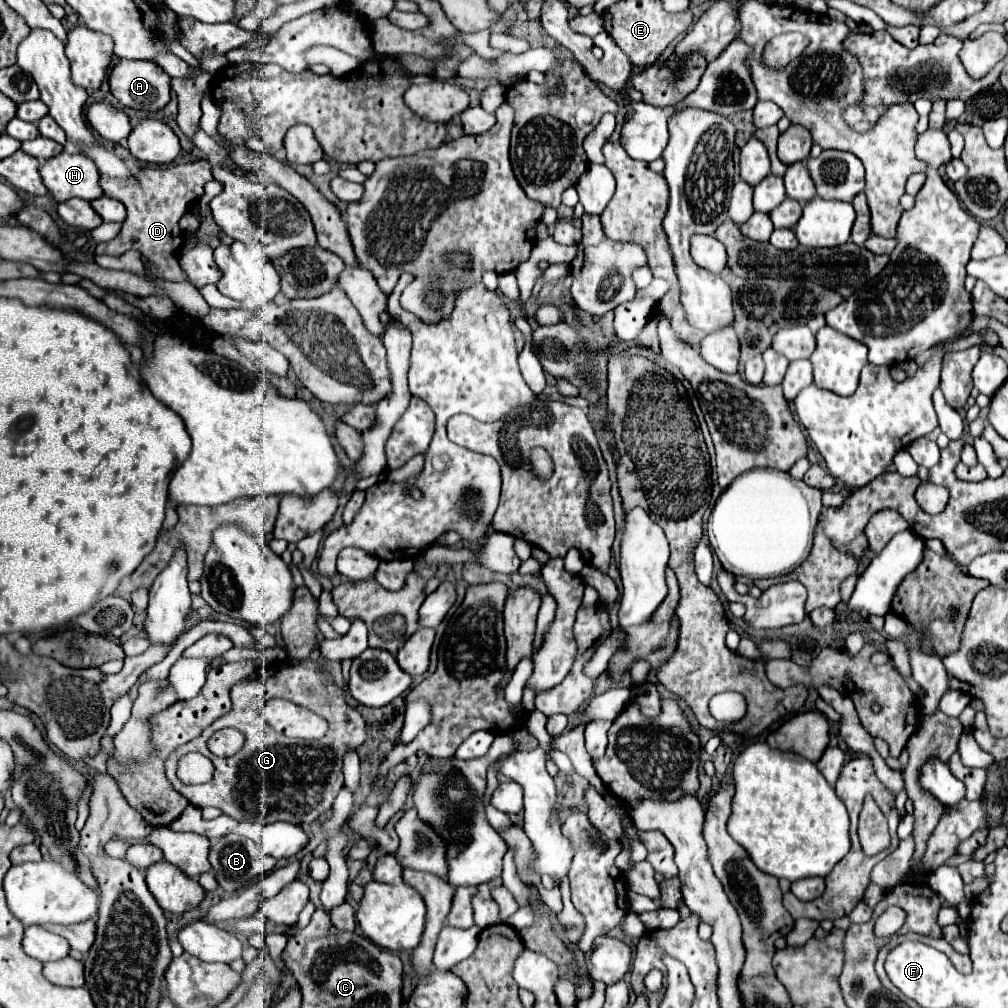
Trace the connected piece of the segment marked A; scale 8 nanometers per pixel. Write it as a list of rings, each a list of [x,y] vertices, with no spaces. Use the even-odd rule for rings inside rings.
[[[118,61],[108,83],[124,107],[156,111],[170,99],[170,77],[152,61]]]

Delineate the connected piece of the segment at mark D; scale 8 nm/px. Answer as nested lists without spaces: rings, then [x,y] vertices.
[[[190,161],[190,163],[174,163],[166,165],[166,169],[158,167],[144,167],[140,175],[128,177],[128,179],[112,179],[102,175],[100,185],[104,193],[112,193],[114,199],[122,201],[128,215],[122,231],[106,243],[98,243],[96,253],[98,255],[122,255],[130,249],[138,249],[152,265],[154,269],[148,269],[146,273],[150,277],[166,279],[166,281],[184,281],[184,269],[178,263],[180,247],[182,247],[182,231],[178,227],[178,221],[184,213],[188,213],[190,203],[200,199],[204,195],[204,185],[212,181],[210,163],[208,161]]]

